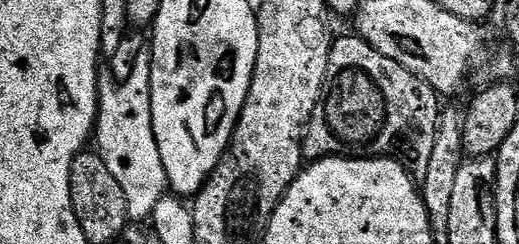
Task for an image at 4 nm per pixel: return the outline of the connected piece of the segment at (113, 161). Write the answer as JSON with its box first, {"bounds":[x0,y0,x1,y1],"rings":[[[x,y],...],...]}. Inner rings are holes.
{"bounds":[95,66,167,221],"rings":[[[134,66],[128,78],[120,82],[102,83],[99,88],[97,122],[95,125],[95,151],[107,162],[107,170],[115,177],[115,182],[123,189],[123,198],[127,198],[127,210],[130,221],[148,221],[152,217],[156,204],[166,195],[167,181],[163,170],[163,158],[159,158],[159,146],[155,142],[155,130],[151,118],[151,70],[148,66]]]}

